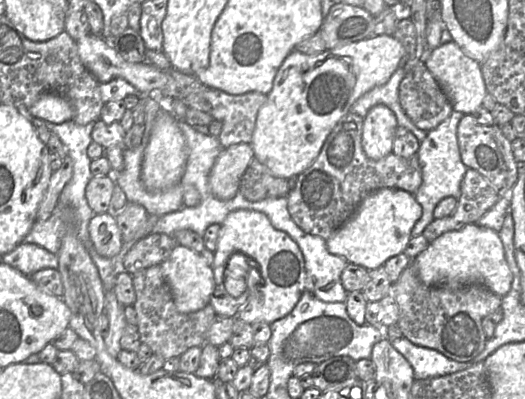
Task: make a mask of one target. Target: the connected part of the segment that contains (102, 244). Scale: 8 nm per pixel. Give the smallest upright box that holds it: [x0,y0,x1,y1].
[88,212,123,258]

